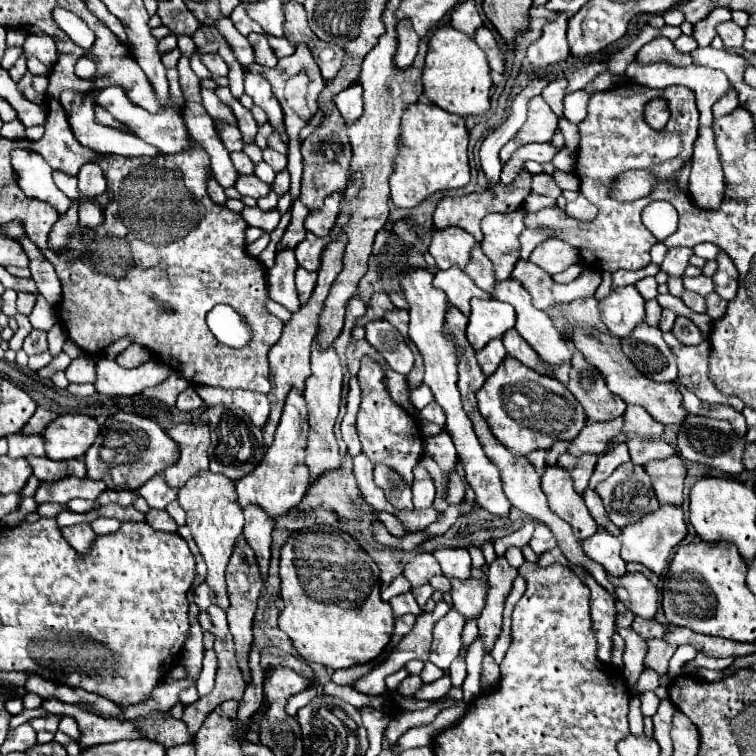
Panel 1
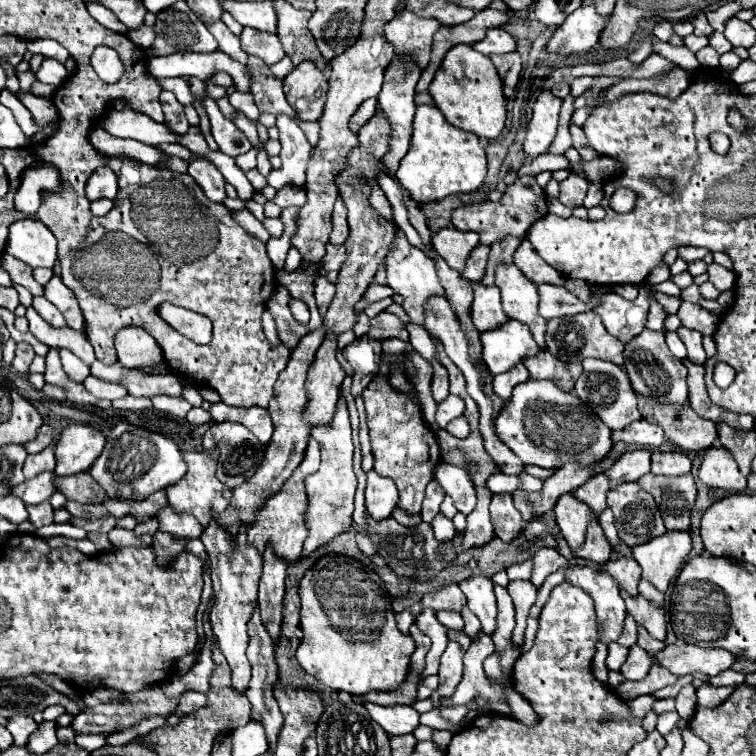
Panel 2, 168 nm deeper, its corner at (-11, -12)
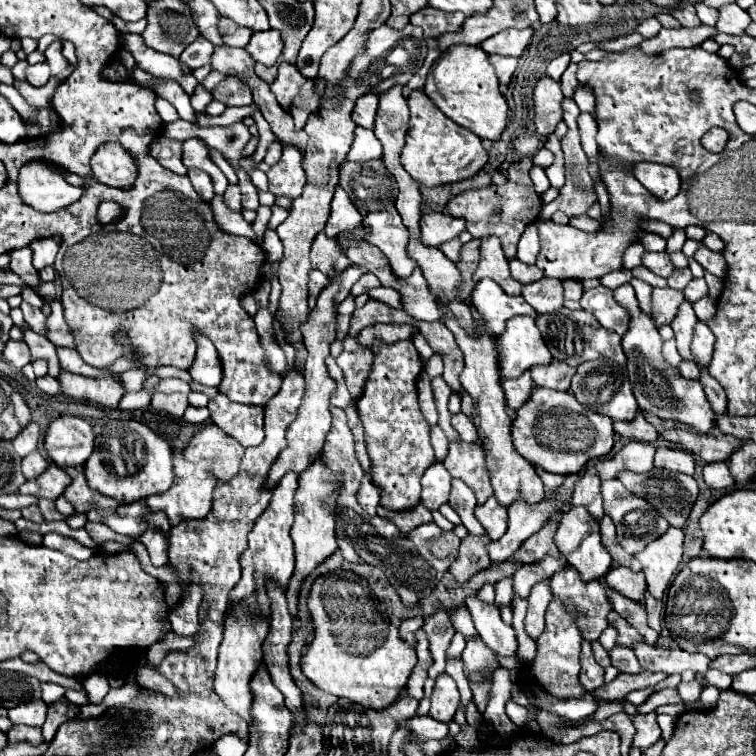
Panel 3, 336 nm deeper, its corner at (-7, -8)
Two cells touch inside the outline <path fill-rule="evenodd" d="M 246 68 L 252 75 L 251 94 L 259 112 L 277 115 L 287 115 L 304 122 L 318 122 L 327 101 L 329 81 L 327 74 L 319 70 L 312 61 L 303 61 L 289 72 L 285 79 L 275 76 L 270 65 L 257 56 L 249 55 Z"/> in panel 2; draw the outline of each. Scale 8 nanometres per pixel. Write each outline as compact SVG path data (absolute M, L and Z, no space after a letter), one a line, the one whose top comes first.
M249 55L246 68L252 75L251 94L259 112L277 115L287 115L296 119L296 112L287 103L283 86L284 79L271 72L270 65L257 56Z
M312 61L300 62L285 76L283 90L287 103L296 112L296 119L318 122L329 91L328 77L324 71L319 70Z

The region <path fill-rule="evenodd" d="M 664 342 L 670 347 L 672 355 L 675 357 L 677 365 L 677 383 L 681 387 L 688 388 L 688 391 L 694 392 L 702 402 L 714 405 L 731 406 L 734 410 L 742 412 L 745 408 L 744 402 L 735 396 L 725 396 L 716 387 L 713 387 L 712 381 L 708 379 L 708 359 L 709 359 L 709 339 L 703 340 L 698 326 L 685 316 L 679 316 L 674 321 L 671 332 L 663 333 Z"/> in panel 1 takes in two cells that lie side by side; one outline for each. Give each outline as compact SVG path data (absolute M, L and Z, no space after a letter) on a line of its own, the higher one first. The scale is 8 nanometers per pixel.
M679 316L676 318L671 332L674 334L675 338L684 345L692 346L700 344L700 341L703 341L698 326L696 326L690 318L685 316Z
M672 332L663 333L664 342L670 347L677 365L677 383L694 392L702 402L731 406L742 412L744 402L735 396L725 396L708 379L709 339L692 346L681 344Z

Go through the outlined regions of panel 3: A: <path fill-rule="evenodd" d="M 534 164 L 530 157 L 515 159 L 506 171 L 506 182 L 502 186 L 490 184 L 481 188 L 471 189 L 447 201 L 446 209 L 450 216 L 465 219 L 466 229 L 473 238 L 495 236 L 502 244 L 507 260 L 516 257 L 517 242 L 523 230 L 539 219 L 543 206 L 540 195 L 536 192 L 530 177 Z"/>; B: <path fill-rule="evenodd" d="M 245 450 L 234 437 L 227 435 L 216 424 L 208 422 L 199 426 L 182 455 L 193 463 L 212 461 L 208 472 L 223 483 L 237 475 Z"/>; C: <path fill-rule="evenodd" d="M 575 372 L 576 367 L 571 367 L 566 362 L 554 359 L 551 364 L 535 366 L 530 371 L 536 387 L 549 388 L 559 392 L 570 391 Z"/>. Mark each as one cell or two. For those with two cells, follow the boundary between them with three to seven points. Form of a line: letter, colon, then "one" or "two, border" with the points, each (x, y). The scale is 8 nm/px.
A: one
B: one
C: one

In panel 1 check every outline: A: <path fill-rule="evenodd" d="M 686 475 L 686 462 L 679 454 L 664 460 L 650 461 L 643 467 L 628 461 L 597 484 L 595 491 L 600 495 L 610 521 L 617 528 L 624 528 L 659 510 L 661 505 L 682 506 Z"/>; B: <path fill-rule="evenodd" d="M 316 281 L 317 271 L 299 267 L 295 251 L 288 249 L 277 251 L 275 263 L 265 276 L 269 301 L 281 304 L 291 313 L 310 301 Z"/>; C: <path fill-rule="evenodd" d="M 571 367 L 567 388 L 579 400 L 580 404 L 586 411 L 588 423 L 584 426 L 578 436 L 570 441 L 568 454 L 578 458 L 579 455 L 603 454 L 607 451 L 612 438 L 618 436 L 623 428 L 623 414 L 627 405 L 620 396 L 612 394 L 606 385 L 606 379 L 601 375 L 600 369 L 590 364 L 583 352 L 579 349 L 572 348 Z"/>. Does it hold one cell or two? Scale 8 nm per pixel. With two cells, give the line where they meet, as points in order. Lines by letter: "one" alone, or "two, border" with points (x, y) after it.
A: two, border (643, 466), (643, 470), (649, 477), (655, 498), (661, 504)
B: two, border (298, 266), (294, 272), (294, 283), (299, 302), (302, 305)
C: two, border (622, 417), (613, 417), (606, 421), (588, 421)

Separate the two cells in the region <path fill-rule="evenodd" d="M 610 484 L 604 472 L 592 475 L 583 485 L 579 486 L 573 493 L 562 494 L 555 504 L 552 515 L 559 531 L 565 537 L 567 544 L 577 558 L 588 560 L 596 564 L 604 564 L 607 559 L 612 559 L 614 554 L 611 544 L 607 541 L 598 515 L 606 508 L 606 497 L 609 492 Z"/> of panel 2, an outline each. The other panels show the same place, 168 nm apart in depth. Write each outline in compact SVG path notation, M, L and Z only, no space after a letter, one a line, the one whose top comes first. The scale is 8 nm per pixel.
M599 472L599 474L592 475L589 480L579 486L573 492L573 495L581 502L584 502L584 504L587 504L595 515L599 515L608 508L606 506L606 497L609 489L609 479L604 472Z
M573 493L562 494L551 514L577 558L600 565L613 558L611 544L599 524L598 515Z

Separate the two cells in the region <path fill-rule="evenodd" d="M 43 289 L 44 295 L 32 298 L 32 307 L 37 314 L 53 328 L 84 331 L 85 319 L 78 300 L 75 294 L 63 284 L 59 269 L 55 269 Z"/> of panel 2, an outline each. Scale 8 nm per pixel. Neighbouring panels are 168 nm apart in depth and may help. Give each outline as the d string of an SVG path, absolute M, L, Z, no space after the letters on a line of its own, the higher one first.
M55 269L49 282L43 286L44 296L63 314L68 328L84 331L85 319L75 294L63 284L60 270Z
M44 295L34 296L32 298L32 307L36 310L37 314L53 328L68 328L63 314L61 314L58 308L49 302Z

